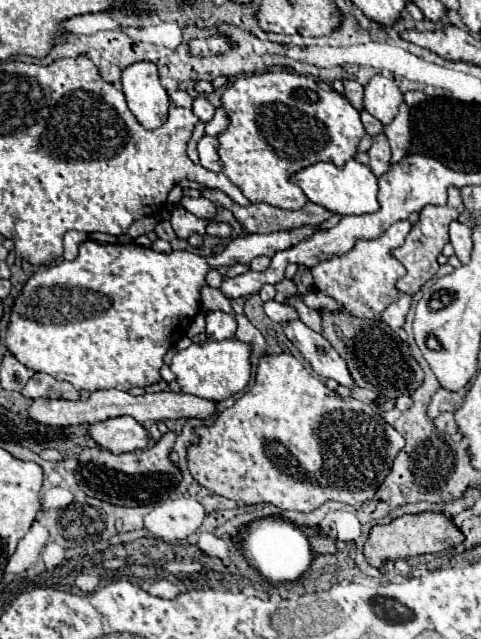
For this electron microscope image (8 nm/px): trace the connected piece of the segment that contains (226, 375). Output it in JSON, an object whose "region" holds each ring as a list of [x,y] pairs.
{"region":[[[236,338],[214,342],[204,340],[200,344],[190,344],[186,350],[178,350],[170,362],[170,370],[184,394],[194,394],[204,400],[220,402],[246,388],[250,380],[250,344]]]}

